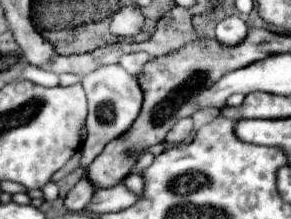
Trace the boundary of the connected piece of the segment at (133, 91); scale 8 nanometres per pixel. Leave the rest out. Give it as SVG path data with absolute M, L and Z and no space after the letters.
M120 64L100 66L98 70L84 76L82 86L88 96L88 120L86 120L88 122L88 140L82 146L84 156L80 160L80 168L86 168L104 150L104 146L110 140L122 136L132 126L132 122L140 114L144 92L138 84L138 78L130 72L126 72Z

